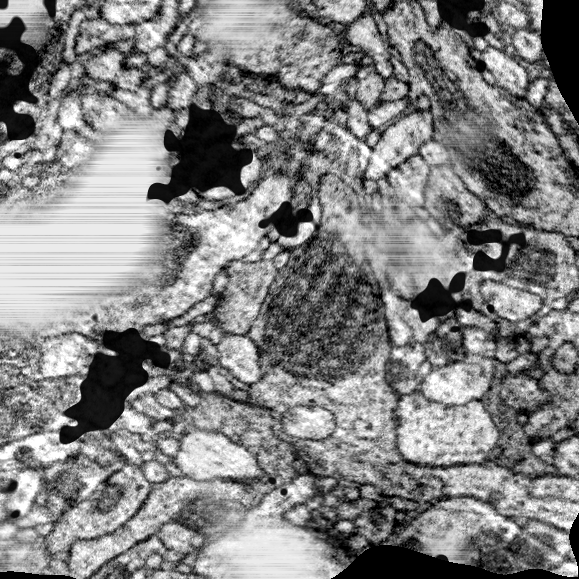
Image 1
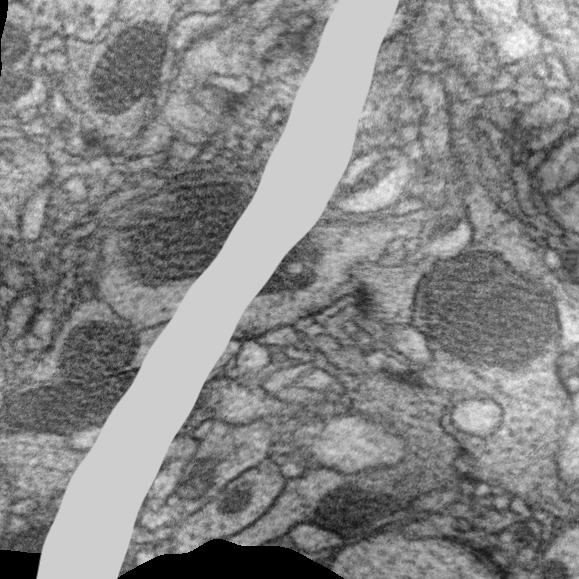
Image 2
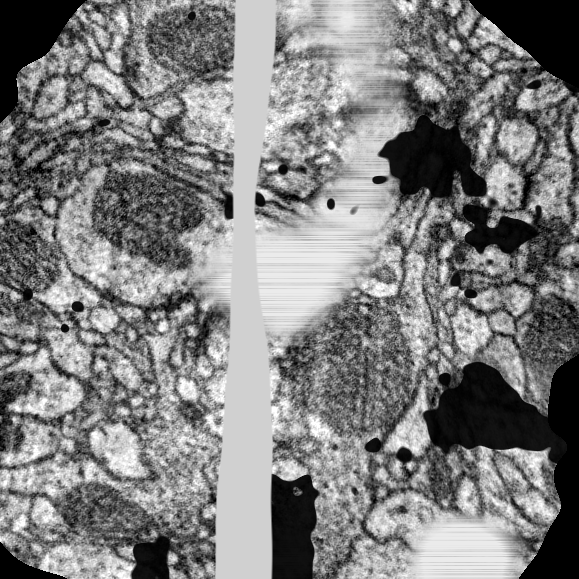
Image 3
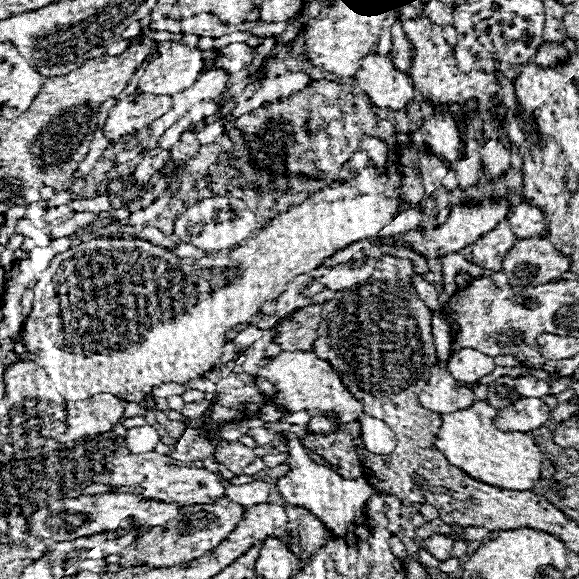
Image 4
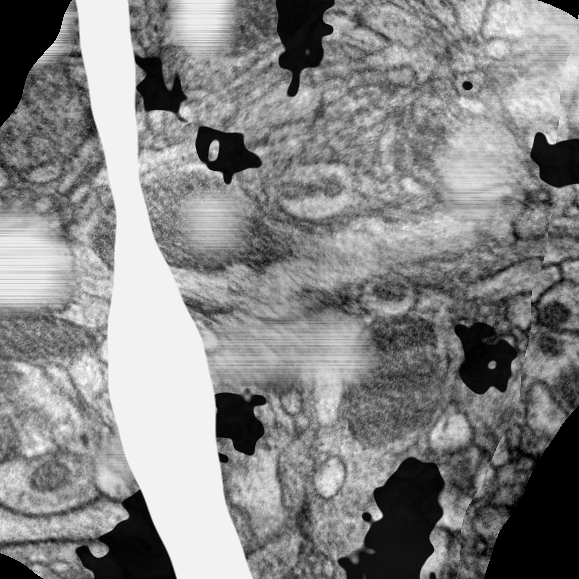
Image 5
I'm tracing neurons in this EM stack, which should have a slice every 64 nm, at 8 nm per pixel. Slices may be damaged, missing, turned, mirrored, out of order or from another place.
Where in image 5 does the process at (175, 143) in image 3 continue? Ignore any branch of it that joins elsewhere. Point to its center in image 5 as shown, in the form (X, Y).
(279, 105)

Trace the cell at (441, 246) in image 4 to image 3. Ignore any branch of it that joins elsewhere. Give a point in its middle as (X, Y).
(516, 299)

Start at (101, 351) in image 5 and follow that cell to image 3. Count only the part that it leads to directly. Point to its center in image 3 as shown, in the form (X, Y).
(104, 321)

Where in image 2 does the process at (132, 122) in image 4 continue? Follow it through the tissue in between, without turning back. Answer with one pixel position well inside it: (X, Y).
(180, 34)

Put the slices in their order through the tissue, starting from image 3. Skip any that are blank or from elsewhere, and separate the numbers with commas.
3, 2, 1, 5, 4

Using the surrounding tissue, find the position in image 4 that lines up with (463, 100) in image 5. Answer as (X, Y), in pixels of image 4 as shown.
(271, 83)

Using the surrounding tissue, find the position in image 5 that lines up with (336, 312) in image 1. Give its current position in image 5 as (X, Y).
(405, 388)

